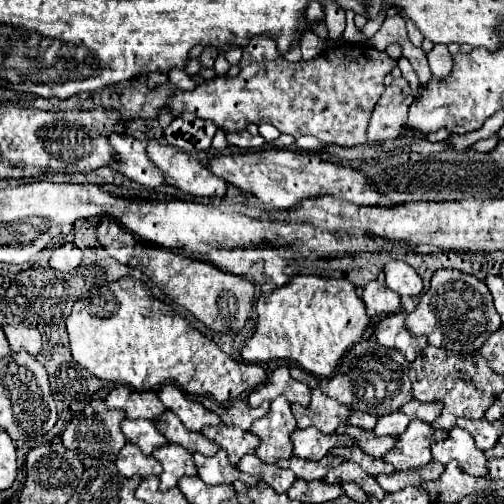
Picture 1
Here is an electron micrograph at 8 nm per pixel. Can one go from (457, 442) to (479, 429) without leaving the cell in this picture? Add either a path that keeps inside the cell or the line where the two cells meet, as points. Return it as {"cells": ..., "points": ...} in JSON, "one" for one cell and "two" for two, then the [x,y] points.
{"cells":"two","points":[[456,427],[466,430],[468,435],[472,436],[477,448],[486,452]]}

